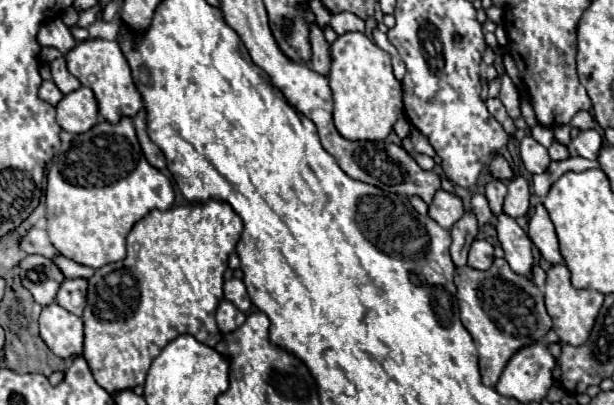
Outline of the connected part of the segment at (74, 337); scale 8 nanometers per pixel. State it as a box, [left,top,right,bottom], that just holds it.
[39,303,83,359]

